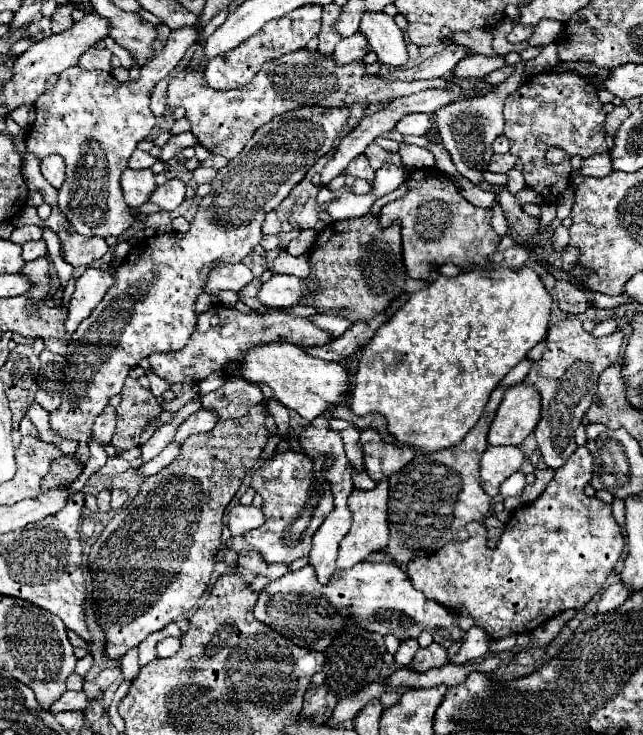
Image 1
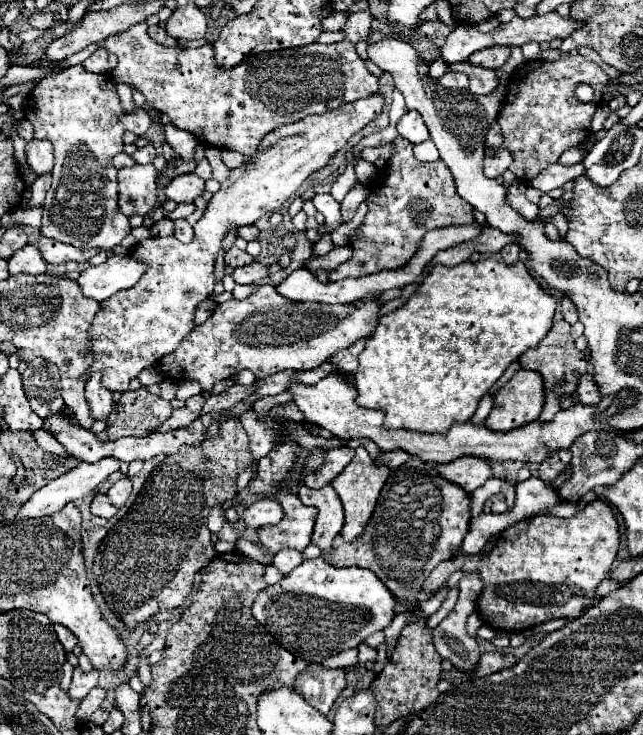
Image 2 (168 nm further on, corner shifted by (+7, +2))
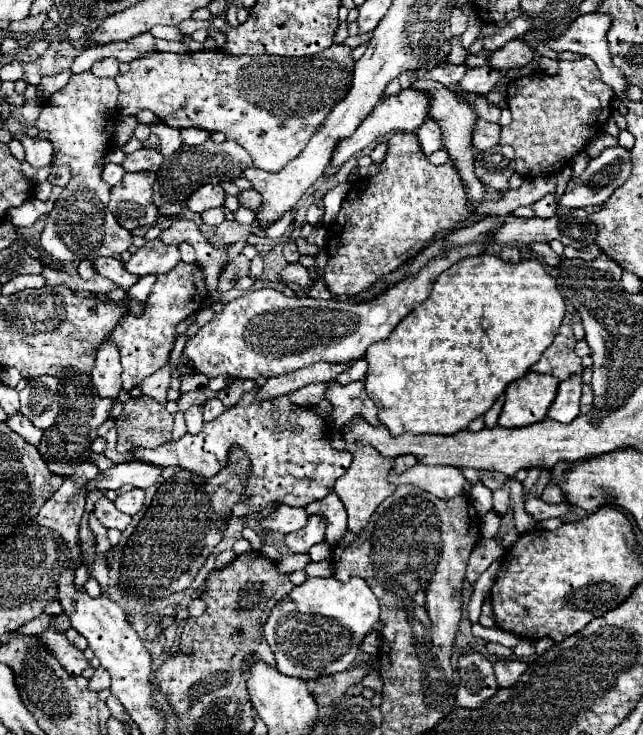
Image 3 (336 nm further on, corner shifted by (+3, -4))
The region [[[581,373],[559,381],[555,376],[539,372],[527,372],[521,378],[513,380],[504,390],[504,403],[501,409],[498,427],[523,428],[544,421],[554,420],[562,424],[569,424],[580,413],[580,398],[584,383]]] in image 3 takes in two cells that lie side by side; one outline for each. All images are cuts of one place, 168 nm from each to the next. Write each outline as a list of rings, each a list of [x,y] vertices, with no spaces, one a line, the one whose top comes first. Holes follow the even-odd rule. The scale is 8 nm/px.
[[[527,372],[521,378],[513,380],[504,390],[504,403],[501,409],[498,427],[523,428],[544,421],[549,407],[552,406],[558,392],[559,379],[550,374]]]
[[[581,373],[560,381],[557,396],[547,411],[545,419],[554,420],[562,424],[569,424],[580,413],[580,398],[584,383]]]

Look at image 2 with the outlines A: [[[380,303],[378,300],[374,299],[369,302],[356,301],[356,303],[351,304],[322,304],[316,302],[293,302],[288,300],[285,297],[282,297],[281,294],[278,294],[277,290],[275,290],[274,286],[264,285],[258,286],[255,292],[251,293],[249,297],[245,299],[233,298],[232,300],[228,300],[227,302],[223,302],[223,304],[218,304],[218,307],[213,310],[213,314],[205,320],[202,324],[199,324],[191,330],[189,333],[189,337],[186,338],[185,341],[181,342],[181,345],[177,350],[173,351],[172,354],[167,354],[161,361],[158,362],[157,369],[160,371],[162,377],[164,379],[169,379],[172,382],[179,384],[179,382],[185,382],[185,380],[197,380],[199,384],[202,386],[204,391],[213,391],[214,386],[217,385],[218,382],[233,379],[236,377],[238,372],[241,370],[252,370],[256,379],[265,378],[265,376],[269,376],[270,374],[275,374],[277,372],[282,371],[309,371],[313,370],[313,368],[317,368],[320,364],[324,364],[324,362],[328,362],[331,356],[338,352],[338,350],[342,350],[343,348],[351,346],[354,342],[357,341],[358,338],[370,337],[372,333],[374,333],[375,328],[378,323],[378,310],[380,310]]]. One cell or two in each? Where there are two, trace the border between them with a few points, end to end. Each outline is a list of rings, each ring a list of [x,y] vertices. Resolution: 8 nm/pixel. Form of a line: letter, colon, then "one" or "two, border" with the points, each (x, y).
A: one

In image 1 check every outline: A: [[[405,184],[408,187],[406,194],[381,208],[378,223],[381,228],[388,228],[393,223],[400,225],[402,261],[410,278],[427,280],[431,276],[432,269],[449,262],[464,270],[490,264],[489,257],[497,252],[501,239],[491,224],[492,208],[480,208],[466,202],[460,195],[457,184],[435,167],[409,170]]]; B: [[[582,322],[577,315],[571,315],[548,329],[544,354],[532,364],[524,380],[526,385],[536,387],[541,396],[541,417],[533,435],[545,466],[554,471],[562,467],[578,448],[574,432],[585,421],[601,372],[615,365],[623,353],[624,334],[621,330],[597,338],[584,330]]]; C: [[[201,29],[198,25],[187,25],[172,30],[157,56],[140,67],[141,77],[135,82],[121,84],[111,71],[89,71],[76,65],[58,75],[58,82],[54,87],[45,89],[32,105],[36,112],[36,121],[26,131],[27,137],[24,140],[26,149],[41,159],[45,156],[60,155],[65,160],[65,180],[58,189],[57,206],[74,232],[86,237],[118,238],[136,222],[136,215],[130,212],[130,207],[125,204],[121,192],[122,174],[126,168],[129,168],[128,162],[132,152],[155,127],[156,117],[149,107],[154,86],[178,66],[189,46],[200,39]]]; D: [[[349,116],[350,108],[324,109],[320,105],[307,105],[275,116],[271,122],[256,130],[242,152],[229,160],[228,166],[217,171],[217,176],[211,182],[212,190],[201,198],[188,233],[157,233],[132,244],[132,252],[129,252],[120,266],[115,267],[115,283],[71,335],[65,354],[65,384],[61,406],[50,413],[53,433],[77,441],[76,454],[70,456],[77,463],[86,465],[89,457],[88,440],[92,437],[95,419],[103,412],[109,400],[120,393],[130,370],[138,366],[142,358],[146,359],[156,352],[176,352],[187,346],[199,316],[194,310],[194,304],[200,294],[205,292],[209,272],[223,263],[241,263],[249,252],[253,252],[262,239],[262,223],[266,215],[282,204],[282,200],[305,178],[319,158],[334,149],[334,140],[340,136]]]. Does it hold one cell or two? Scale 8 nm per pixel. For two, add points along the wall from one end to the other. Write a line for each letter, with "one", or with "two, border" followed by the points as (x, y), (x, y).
A: one
B: one
C: one
D: one

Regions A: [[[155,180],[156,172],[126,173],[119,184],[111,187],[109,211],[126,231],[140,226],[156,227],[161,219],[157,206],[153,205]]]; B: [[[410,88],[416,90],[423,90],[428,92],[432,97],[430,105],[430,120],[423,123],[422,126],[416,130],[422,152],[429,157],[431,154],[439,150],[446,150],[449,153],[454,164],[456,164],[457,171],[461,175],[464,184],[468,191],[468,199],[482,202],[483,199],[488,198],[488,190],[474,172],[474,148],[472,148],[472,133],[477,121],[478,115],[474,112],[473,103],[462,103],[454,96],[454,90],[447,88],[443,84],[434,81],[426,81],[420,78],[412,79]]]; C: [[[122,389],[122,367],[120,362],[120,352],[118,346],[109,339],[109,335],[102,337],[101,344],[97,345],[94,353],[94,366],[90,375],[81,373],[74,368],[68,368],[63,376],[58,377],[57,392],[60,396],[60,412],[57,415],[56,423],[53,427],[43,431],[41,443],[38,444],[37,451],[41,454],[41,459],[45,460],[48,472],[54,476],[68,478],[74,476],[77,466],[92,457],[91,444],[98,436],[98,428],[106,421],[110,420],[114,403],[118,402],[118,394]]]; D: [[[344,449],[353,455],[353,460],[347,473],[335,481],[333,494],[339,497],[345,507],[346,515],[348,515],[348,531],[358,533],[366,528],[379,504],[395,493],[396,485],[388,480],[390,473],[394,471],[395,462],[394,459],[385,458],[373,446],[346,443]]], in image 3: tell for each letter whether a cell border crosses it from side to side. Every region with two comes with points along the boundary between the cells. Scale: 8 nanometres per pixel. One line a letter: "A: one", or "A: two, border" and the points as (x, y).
A: one
B: two, border (430, 119), (433, 118), (440, 126), (444, 148)
C: two, border (90, 374), (92, 384), (96, 390), (102, 396), (109, 398), (113, 403)
D: one

